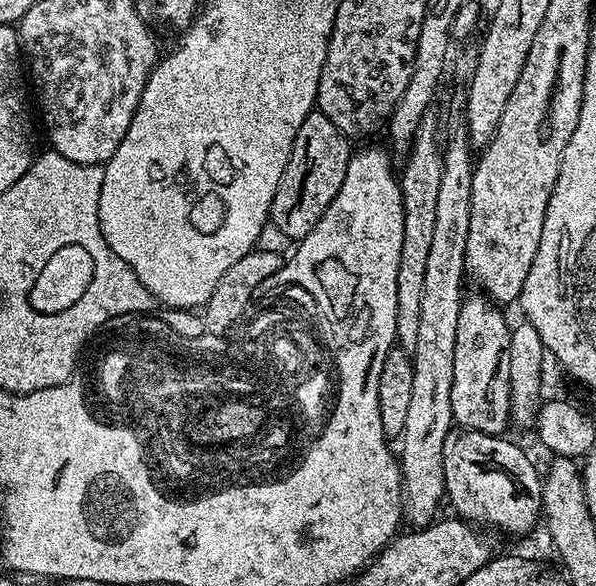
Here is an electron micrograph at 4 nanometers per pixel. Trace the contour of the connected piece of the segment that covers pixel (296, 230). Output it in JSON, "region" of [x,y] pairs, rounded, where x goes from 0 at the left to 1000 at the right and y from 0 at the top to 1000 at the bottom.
{"region":[[[522,191],[507,205],[493,232],[490,258],[480,273],[480,287],[466,307],[453,360],[453,375],[485,406],[507,410],[520,394],[532,391],[540,367],[567,334],[577,312],[581,287],[587,280],[586,237],[572,229],[550,200]]]}

